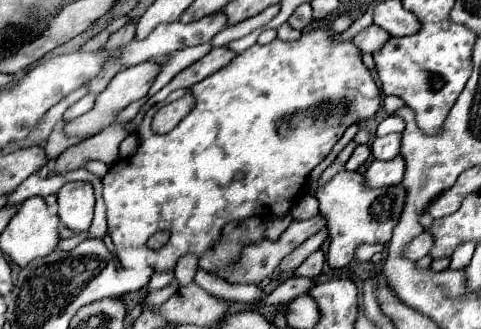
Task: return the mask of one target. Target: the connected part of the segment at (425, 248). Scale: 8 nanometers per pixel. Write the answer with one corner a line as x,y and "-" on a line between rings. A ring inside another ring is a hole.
422,232
420,236
416,236
408,246
406,246
406,256
410,258
410,260
420,260
420,258
424,258
430,250
432,250
432,246
434,246
434,240
432,240
432,236
430,236
430,232

